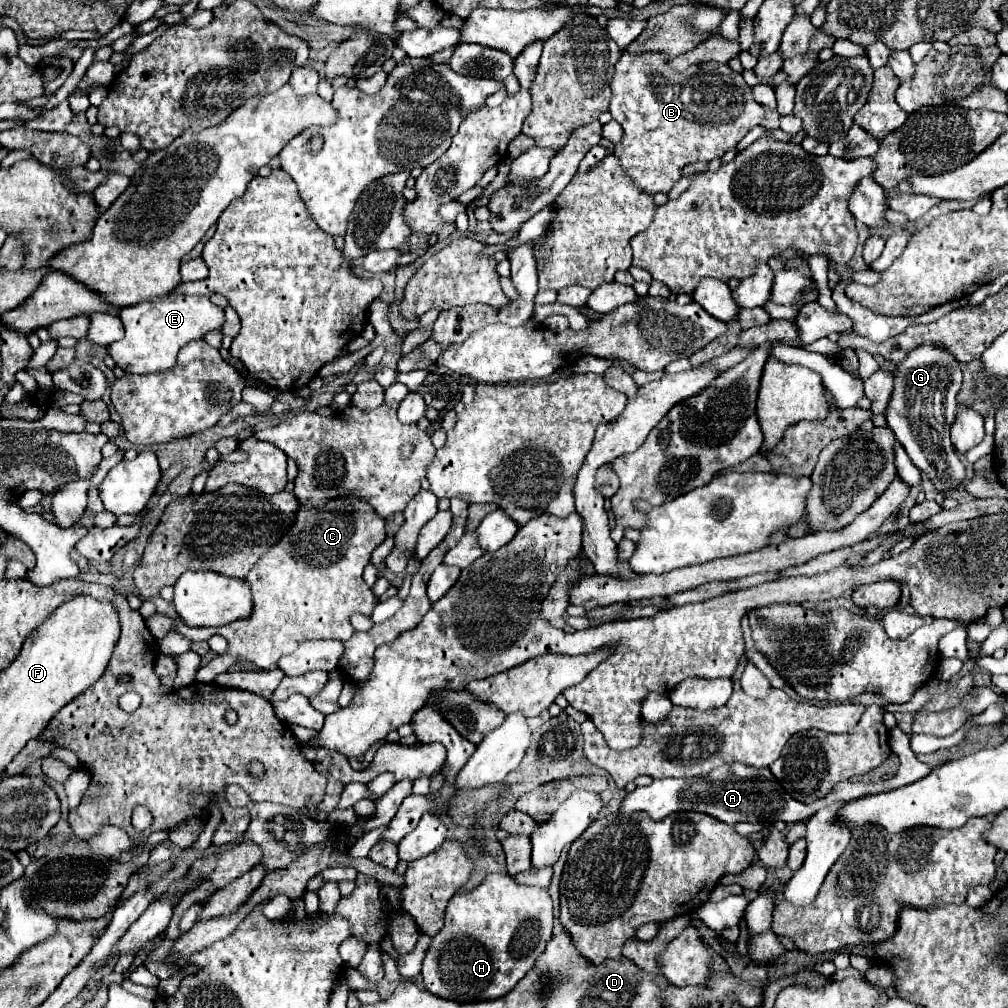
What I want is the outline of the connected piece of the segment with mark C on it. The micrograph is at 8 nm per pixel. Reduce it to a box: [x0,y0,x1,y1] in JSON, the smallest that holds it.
[176,497,386,683]

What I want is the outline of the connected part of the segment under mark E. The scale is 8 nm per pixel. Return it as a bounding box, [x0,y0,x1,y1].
[108,295,224,373]

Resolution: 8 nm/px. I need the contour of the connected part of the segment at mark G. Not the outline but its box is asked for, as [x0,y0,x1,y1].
[886,345,966,491]

